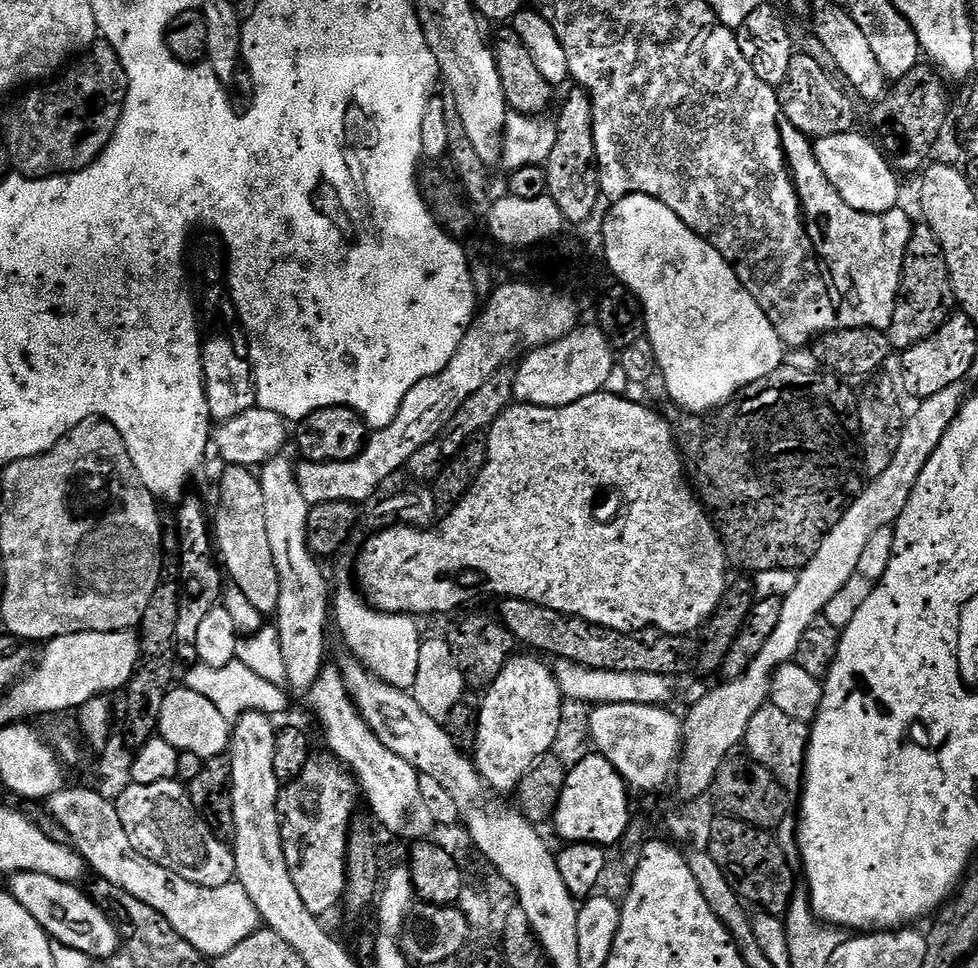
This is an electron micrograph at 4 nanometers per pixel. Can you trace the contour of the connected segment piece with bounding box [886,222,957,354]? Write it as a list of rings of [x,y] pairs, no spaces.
[[[917,223],[906,246],[904,277],[900,280],[894,318],[886,330],[893,349],[903,354],[906,349],[918,346],[918,342],[930,338],[948,321],[956,307],[956,295],[946,266],[946,254],[942,254],[942,242],[938,242],[938,234],[934,234],[928,224]]]

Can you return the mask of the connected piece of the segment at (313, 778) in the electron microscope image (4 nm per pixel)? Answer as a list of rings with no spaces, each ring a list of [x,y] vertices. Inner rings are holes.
[[[335,758],[309,760],[306,770],[298,779],[285,783],[280,789],[280,797],[276,809],[280,815],[280,837],[284,847],[286,866],[290,870],[290,878],[294,878],[294,886],[298,886],[298,895],[306,902],[306,910],[318,918],[323,912],[339,905],[346,890],[346,846],[348,845],[348,829],[351,828],[357,815],[356,803],[361,803],[362,793],[356,777]]]

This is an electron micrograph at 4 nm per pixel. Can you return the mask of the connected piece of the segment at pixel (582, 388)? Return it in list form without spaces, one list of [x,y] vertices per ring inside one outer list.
[[[577,326],[569,336],[555,340],[553,344],[545,344],[543,348],[531,349],[525,355],[528,357],[521,362],[520,368],[515,369],[514,397],[519,403],[546,406],[547,408],[561,408],[562,406],[570,406],[570,402],[578,402],[595,392],[604,391],[606,378],[610,378],[614,367],[614,349],[599,326],[584,327]]]

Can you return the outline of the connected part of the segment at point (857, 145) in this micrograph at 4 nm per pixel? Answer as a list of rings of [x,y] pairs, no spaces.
[[[853,130],[819,137],[813,143],[815,160],[848,206],[862,213],[886,213],[901,203],[899,175],[880,146],[858,133]]]

